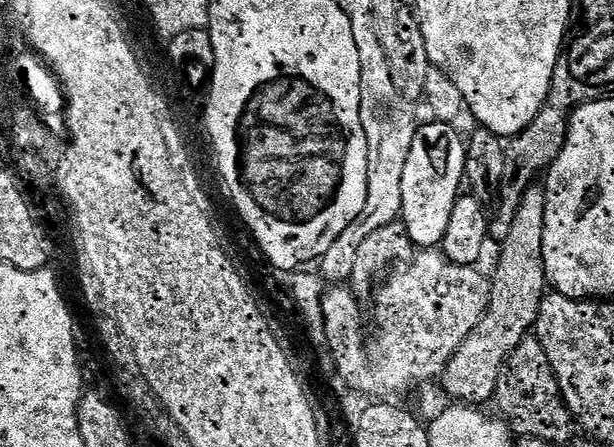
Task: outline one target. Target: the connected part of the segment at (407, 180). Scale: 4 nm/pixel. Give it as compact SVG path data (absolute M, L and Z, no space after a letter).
M429 121L430 123L417 126L414 145L410 145L410 157L406 157L406 170L402 173L402 209L400 214L408 235L420 249L436 249L443 244L446 225L450 225L450 213L454 213L454 205L462 194L462 184L465 182L464 152L465 140L453 124Z

